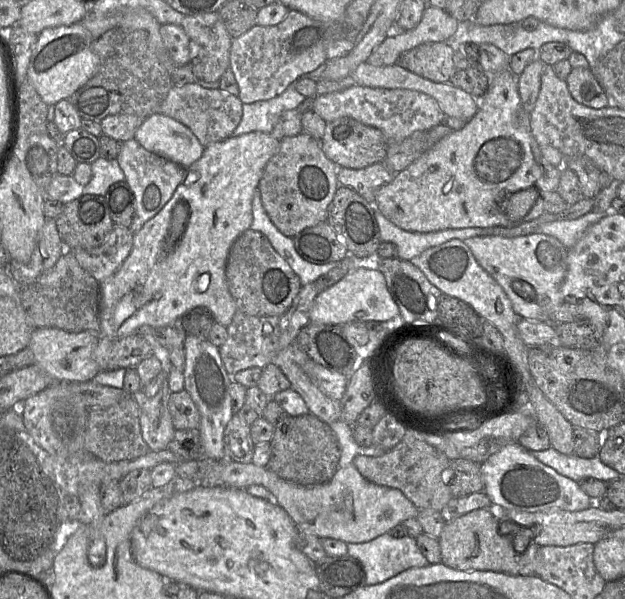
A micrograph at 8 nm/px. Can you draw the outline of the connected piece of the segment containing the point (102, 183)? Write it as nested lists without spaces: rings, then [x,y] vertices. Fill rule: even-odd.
[[[100,156],[91,164],[92,176],[84,185],[84,193],[104,196],[109,187],[117,182],[124,182],[125,175],[116,159],[107,160]]]

